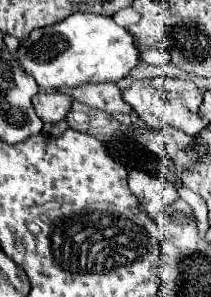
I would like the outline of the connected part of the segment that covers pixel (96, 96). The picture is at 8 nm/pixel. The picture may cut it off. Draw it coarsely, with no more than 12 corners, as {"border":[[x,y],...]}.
{"border":[[83,83],[63,93],[109,115],[133,113],[117,83]]}

